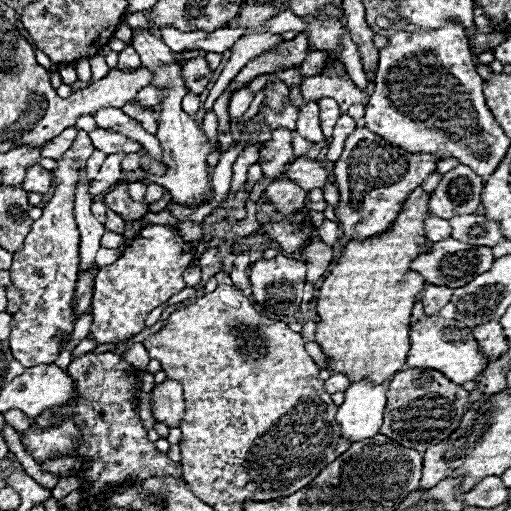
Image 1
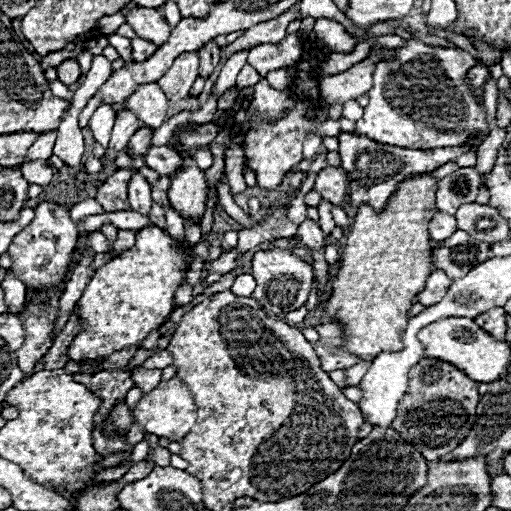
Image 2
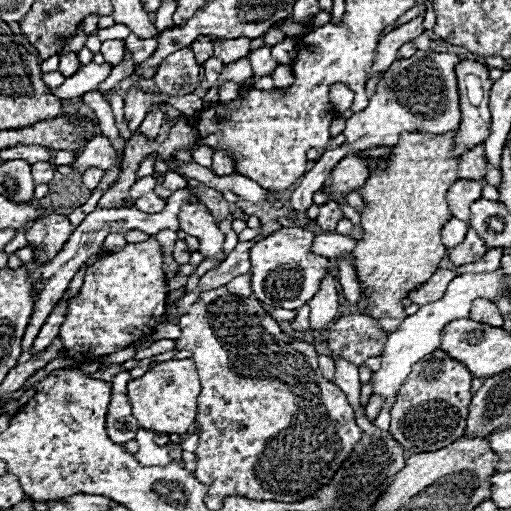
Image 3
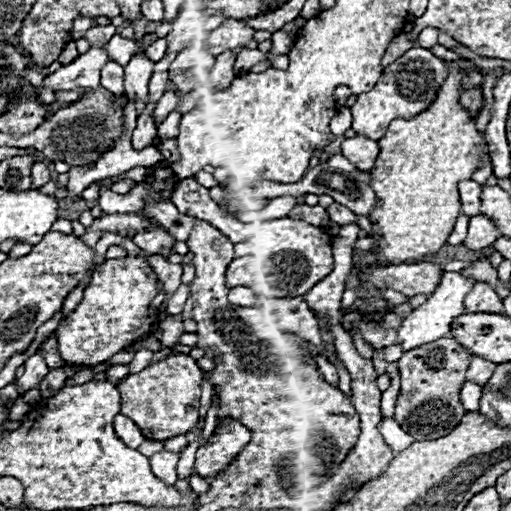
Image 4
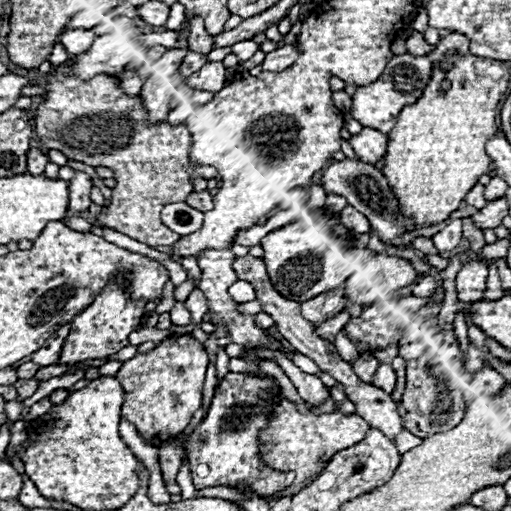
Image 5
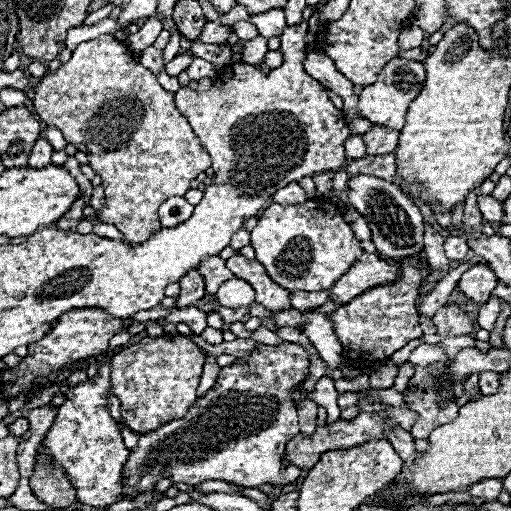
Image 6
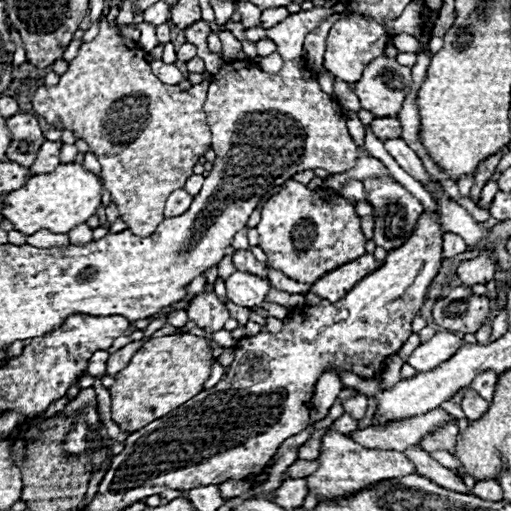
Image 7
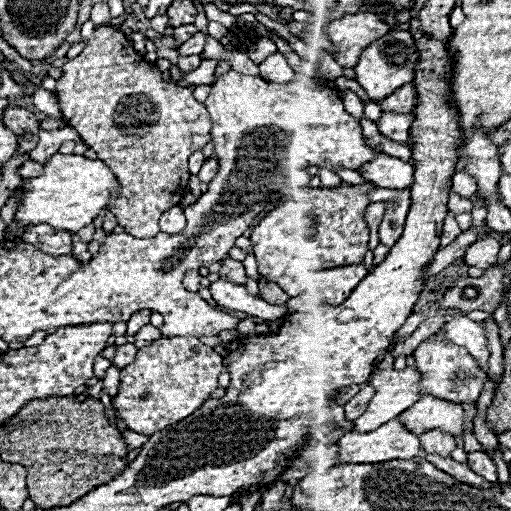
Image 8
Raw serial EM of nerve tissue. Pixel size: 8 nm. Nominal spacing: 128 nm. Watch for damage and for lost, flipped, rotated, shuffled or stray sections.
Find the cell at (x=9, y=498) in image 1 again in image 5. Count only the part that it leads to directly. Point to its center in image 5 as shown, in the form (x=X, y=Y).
(x=6, y=484)

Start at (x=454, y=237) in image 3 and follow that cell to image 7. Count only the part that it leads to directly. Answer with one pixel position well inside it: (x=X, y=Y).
(x=452, y=245)

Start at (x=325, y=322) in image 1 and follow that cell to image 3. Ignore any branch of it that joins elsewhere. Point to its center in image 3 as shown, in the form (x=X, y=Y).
(x=405, y=210)

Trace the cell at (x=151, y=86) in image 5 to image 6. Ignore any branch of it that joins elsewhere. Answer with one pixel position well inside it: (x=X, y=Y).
(x=153, y=59)

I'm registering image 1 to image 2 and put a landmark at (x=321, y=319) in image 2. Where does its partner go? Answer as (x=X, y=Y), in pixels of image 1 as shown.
(x=323, y=318)

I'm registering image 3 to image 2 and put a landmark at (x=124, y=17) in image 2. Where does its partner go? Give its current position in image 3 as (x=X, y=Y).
(x=118, y=19)

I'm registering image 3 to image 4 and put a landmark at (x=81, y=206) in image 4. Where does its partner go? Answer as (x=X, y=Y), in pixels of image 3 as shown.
(x=80, y=200)

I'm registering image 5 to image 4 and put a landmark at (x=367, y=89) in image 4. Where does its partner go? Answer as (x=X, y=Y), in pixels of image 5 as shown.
(x=364, y=88)

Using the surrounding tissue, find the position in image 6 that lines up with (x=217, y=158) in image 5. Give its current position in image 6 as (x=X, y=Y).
(x=209, y=148)

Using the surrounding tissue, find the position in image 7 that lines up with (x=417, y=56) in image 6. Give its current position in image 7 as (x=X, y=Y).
(x=412, y=63)

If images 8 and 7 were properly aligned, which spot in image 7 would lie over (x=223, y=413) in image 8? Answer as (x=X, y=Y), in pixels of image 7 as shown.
(x=213, y=404)

